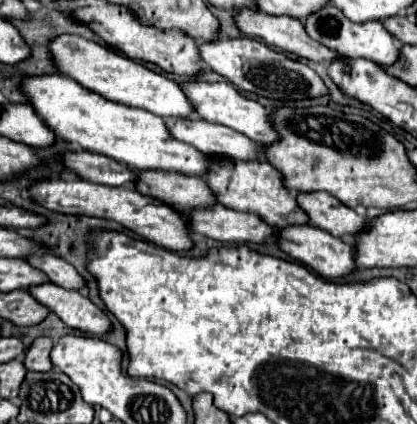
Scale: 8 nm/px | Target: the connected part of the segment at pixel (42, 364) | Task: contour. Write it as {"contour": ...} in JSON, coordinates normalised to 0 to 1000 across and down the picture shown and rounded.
{"contour":[[[91,795],[62,828],[58,837],[58,861],[67,875],[120,875],[125,851],[120,851],[120,828],[129,818],[129,804],[120,795]]]}

